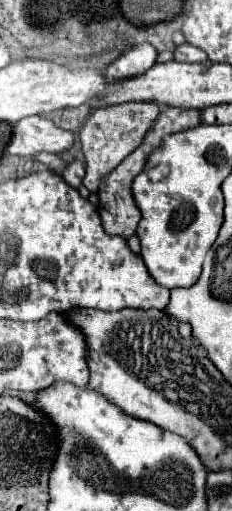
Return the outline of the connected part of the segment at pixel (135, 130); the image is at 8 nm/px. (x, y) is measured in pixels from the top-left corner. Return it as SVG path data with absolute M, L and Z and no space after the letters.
M126 102L118 106L98 108L88 116L80 132L80 140L82 140L84 158L86 158L84 186L90 192L96 192L102 178L110 170L114 170L136 148L138 142L142 142L144 132L148 132L148 128L154 124L158 112L160 112L160 106L156 102Z

